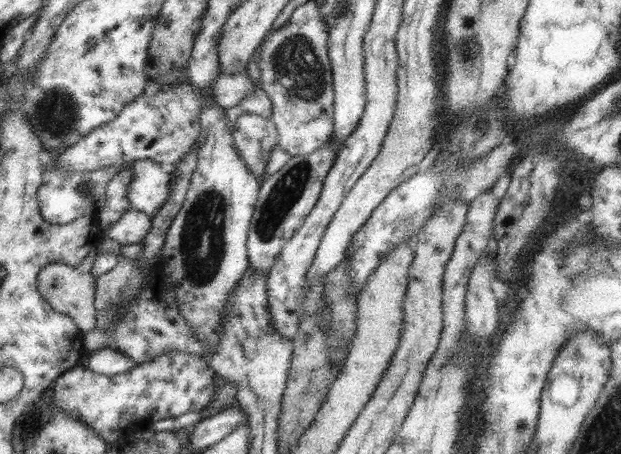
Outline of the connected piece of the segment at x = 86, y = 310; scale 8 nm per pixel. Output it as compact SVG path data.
M93 250L76 266L58 263L47 264L37 276L37 287L41 297L55 311L64 313L64 315L73 319L73 322L79 328L79 332L83 335L92 331L97 325L97 310L94 306L96 276L92 273L92 263L97 256L98 252Z

